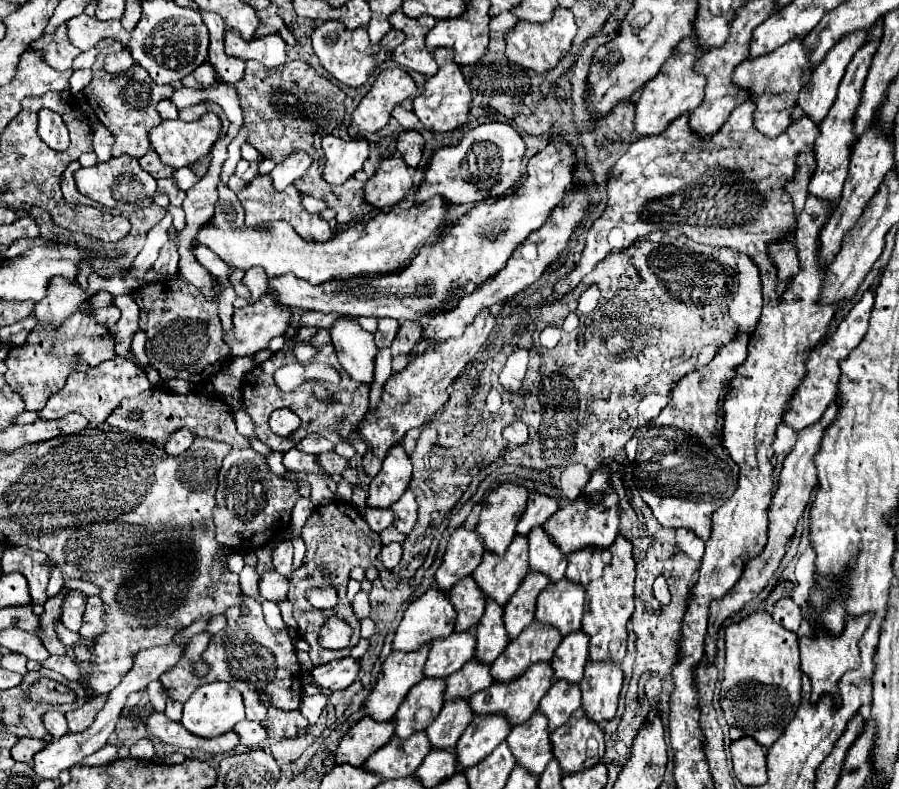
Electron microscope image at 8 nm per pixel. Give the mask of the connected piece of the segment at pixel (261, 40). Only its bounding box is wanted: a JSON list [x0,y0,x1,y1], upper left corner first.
[224,29,286,67]

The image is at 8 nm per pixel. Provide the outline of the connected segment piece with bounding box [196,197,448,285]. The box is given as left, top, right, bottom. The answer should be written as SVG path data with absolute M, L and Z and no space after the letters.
M438 197L410 209L394 207L390 213L378 213L368 223L352 225L350 229L336 233L328 243L308 243L304 241L288 223L276 221L262 229L244 231L220 231L208 227L208 223L198 231L196 243L210 247L222 261L232 269L250 269L254 265L264 267L268 277L280 277L292 273L312 285L324 283L328 279L348 279L354 275L386 275L404 269L418 247L422 247L434 231L442 225L446 217L446 203Z

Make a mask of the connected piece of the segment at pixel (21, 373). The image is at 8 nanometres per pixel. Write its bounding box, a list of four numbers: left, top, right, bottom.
[6,311,116,411]

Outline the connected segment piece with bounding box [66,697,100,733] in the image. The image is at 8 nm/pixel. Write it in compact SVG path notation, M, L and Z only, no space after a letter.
M94 697L90 701L86 701L80 709L74 709L74 711L68 711L66 713L66 719L68 719L68 727L70 731L84 731L86 727L92 725L98 709L100 709L100 697Z

